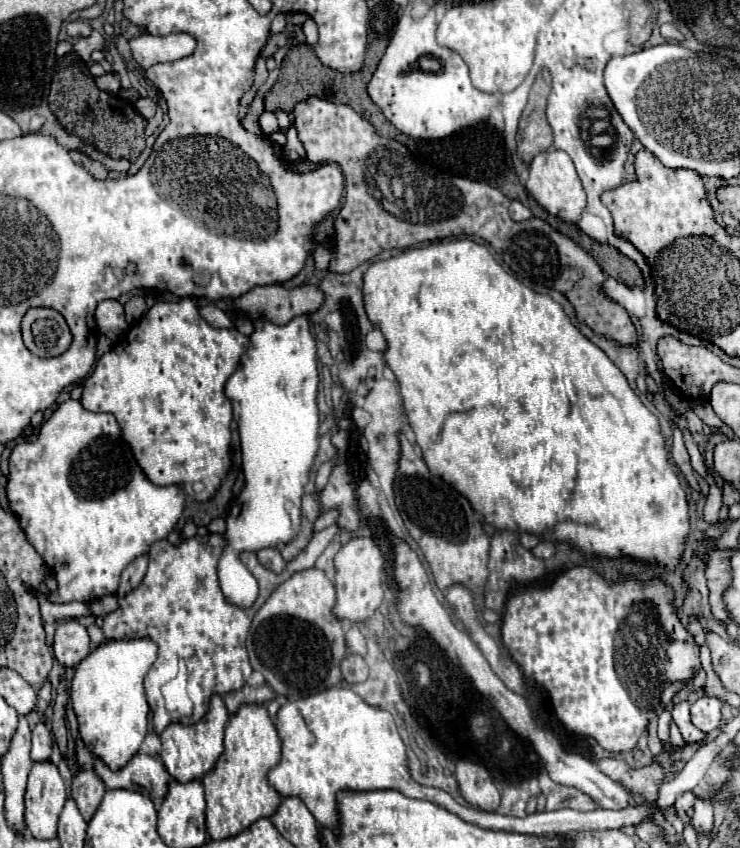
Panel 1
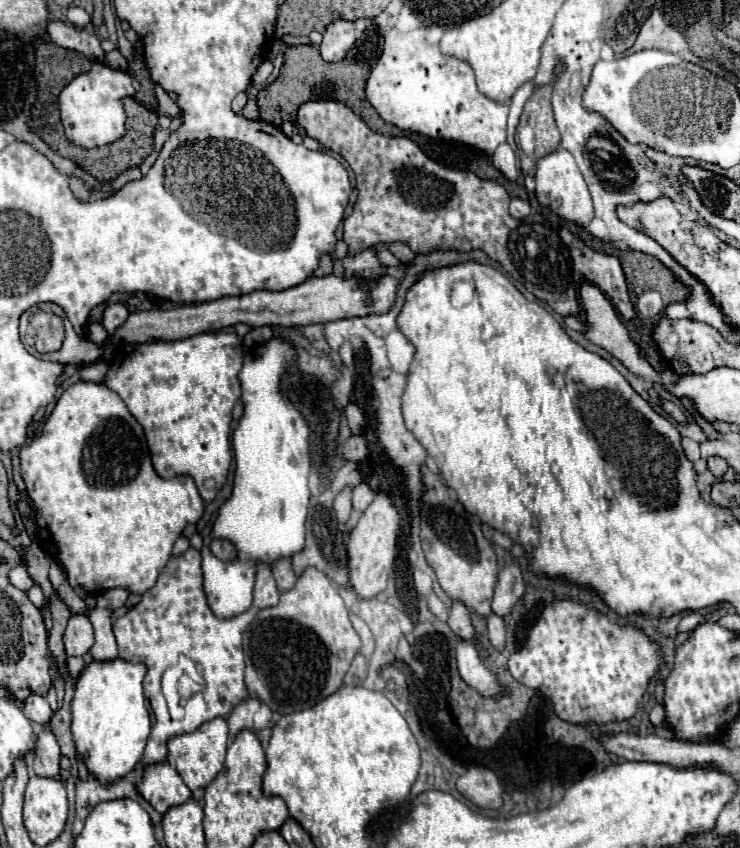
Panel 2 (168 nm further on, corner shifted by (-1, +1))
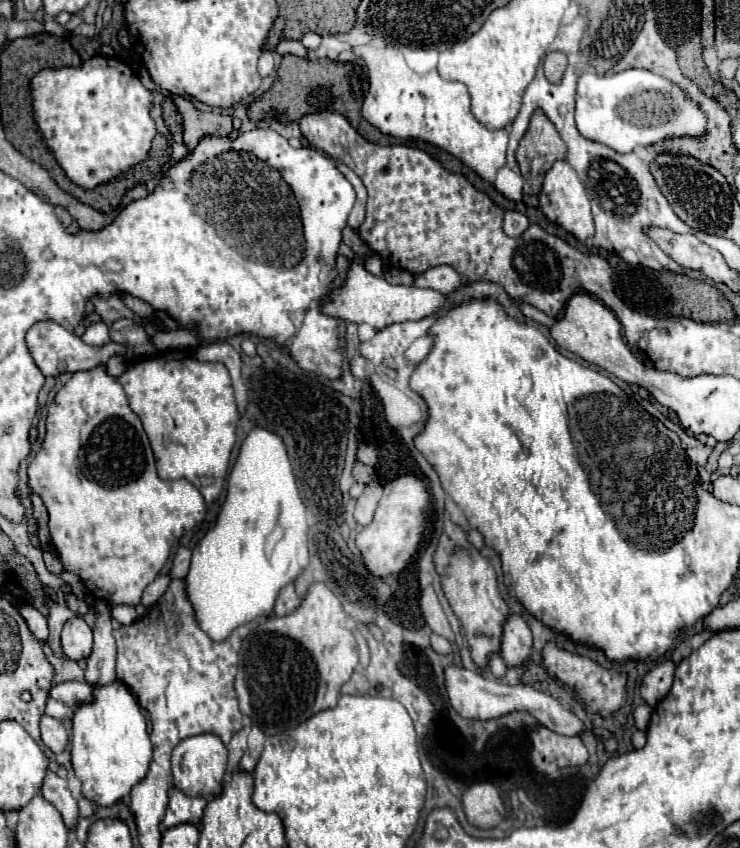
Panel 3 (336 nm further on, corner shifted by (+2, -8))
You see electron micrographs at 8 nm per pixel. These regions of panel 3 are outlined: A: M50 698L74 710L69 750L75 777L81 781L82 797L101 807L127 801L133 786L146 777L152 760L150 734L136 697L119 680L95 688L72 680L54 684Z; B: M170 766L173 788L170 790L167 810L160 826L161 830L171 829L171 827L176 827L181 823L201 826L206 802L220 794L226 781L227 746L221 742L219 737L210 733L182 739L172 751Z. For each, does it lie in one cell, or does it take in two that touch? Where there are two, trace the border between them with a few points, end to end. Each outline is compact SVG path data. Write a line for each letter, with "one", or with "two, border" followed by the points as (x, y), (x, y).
A: two, border (94, 688), (92, 691), (92, 701), (83, 702), (73, 709)
B: two, border (173, 787), (178, 788), (188, 796), (202, 796), (207, 800)

